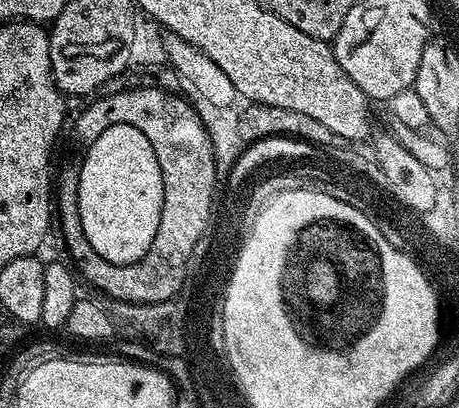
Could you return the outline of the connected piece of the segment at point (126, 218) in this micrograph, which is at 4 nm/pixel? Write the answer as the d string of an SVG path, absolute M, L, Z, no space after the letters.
M118 124L109 126L99 138L89 142L87 149L90 150L87 151L86 158L83 159L78 169L78 206L80 207L80 223L84 223L84 235L88 235L88 243L92 243L96 255L102 255L110 263L135 264L148 252L156 236L157 228L160 226L161 205L164 203L164 183L161 179L161 169L156 159L156 152L148 143L148 139L144 137L143 132L138 131L136 127Z

